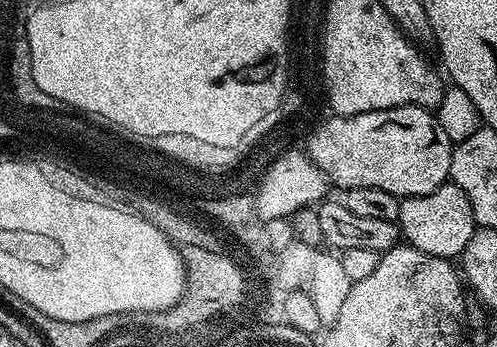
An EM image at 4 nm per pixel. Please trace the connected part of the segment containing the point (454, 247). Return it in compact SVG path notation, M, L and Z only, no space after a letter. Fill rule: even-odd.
M453 182L442 183L433 193L406 196L399 204L397 220L402 238L426 255L454 260L462 256L477 226L469 197Z

